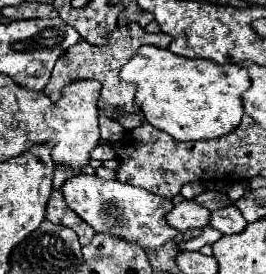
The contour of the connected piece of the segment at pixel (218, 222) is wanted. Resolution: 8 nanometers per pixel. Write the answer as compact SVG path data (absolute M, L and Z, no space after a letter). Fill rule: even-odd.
M224 206L220 210L214 210L210 216L210 226L220 230L222 234L240 234L246 228L246 224L248 222L242 218L236 206Z

